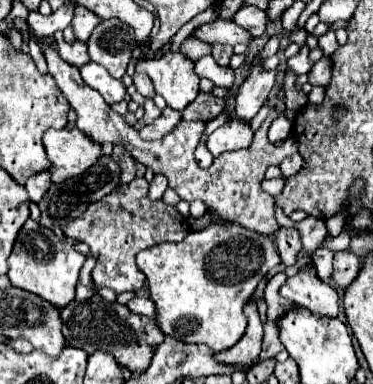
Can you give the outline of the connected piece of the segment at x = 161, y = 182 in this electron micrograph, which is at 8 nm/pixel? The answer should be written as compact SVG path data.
M154 175L154 181L150 183L150 193L148 193L148 197L150 199L162 199L162 195L164 195L164 191L168 189L168 181L166 181L166 177L164 175Z

